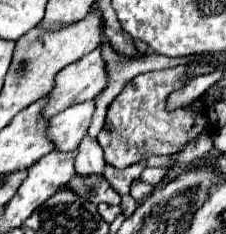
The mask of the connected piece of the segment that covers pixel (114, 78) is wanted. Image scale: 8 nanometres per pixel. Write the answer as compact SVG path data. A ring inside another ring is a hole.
M107 40L101 42L101 52L103 52L103 60L107 62L107 74L109 74L109 84L107 88L97 94L97 110L93 114L91 126L89 126L89 138L97 138L99 130L103 128L105 122L105 112L107 106L111 104L111 100L123 90L123 86L133 80L137 74L143 72L151 72L151 70L163 70L163 68L173 68L179 64L187 64L191 58L169 58L163 54L153 54L149 52L147 56L141 58L121 58Z

